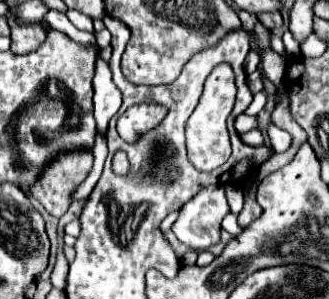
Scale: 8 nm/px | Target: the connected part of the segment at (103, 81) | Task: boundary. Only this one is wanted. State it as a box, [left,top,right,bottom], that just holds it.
[92,59,122,135]

